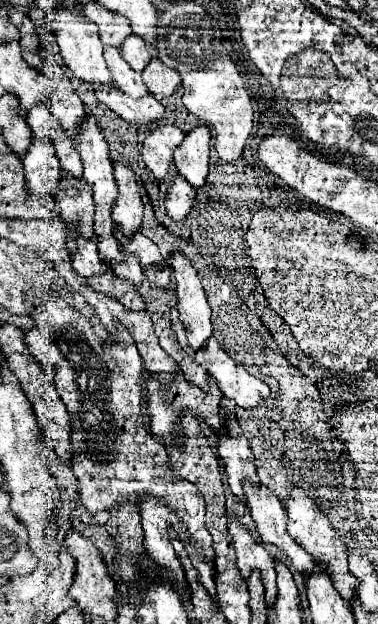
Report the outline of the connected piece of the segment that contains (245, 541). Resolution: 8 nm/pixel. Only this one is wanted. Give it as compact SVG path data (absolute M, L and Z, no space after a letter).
M230 514L228 518L228 532L236 548L236 562L238 562L242 576L248 578L250 572L256 568L266 588L266 604L272 606L272 602L276 600L276 572L274 572L272 556L264 550L262 544L258 544L248 534L248 528L238 520L236 514Z

